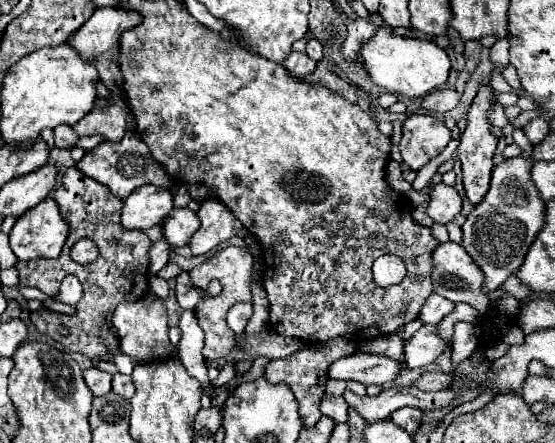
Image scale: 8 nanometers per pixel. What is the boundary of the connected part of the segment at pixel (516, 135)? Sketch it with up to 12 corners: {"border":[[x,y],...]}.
{"border":[[516,129],[512,136],[514,142],[523,150],[522,156],[529,158],[533,145],[523,129]]}

